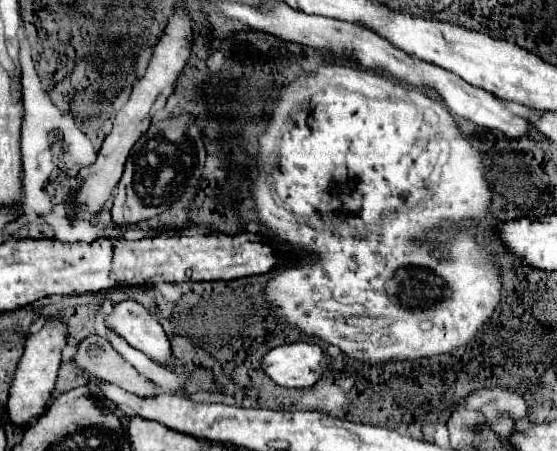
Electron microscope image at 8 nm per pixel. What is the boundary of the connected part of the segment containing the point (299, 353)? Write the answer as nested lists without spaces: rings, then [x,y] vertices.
[[[293,342],[269,350],[261,360],[261,370],[279,386],[309,388],[323,374],[323,354],[317,344]]]

